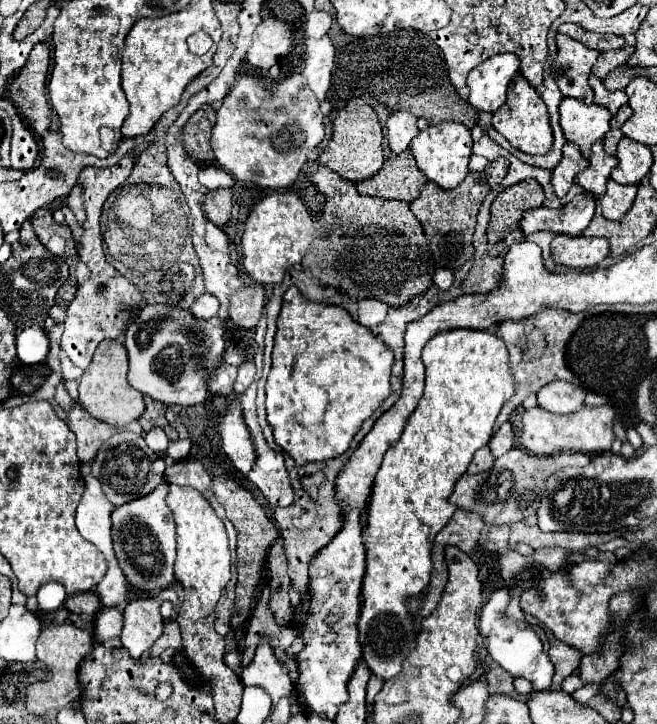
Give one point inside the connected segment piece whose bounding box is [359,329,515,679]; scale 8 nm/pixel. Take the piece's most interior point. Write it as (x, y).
(468, 377)

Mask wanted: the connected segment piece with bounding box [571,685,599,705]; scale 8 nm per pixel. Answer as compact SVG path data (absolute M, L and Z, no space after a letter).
M583 685L579 691L573 691L571 693L571 697L577 701L577 703L587 703L595 693L597 693L597 689L599 689L599 685Z

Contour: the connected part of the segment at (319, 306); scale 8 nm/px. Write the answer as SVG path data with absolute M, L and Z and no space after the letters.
M289 287L287 295L283 295L279 331L273 345L273 367L265 385L267 421L273 429L275 443L287 451L297 465L327 461L345 453L363 421L369 419L381 401L389 397L391 365L393 351L387 349L387 345L367 327L353 321L353 317L343 307L309 301L297 287Z

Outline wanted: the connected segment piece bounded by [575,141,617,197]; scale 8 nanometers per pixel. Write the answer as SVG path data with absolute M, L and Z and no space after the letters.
M603 141L593 143L593 153L589 157L589 167L577 173L575 181L589 193L601 197L605 193L605 183L611 175L611 169L617 165L615 157L603 151Z

